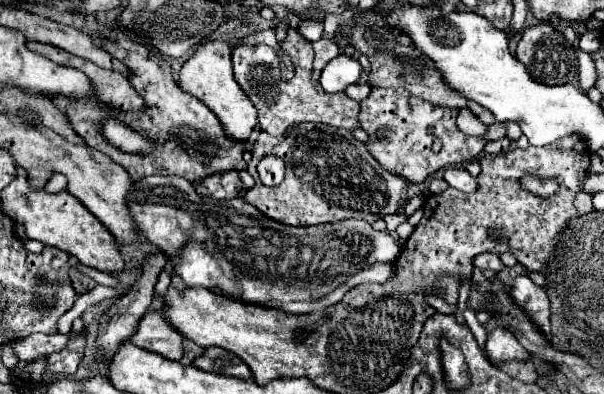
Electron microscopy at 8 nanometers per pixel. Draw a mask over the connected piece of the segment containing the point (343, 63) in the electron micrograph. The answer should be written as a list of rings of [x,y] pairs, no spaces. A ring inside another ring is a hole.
[[[338,55],[334,57],[324,69],[322,69],[322,75],[320,75],[320,85],[324,87],[324,91],[328,93],[338,93],[338,91],[344,91],[348,85],[356,83],[360,79],[360,73],[362,73],[362,65],[356,57],[350,57],[350,55]]]

